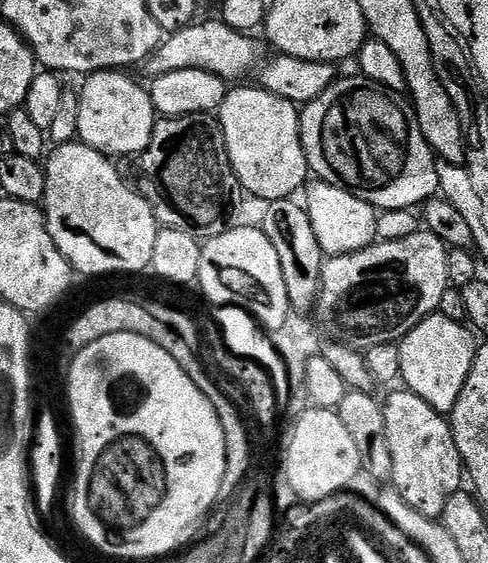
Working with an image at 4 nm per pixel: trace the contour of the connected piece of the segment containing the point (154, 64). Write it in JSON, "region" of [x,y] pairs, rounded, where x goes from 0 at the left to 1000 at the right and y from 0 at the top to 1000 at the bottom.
{"region":[[[453,34],[406,36],[389,46],[377,48],[342,62],[324,89],[307,96],[291,115],[291,126],[303,139],[318,139],[357,124],[410,123],[457,139],[461,146],[484,146],[488,139],[508,133],[527,123],[535,112],[537,82],[518,62],[480,55],[475,48]]]}

